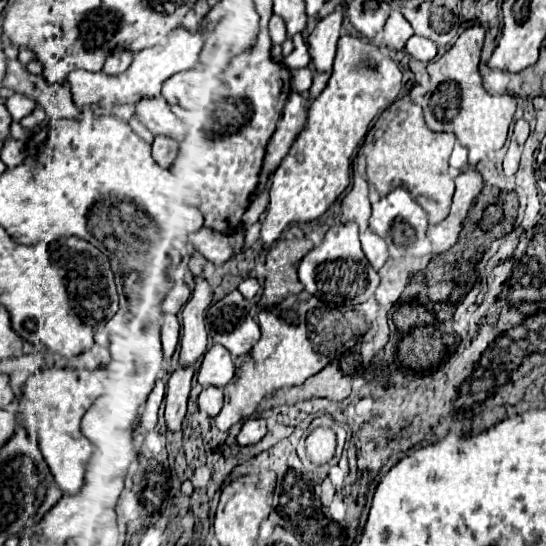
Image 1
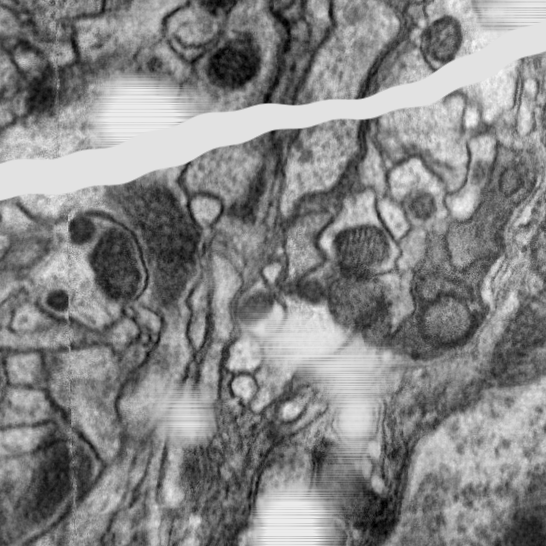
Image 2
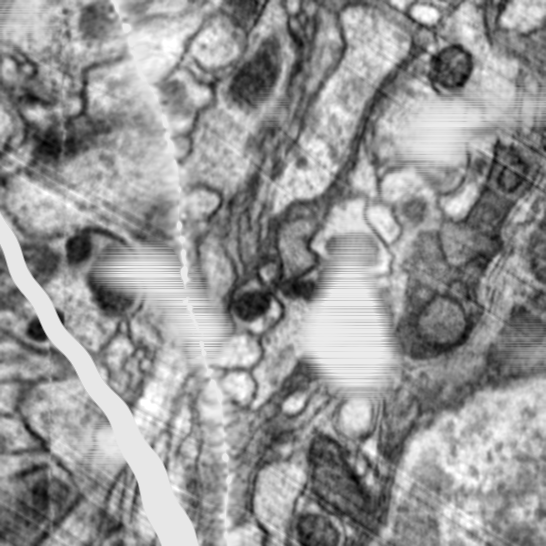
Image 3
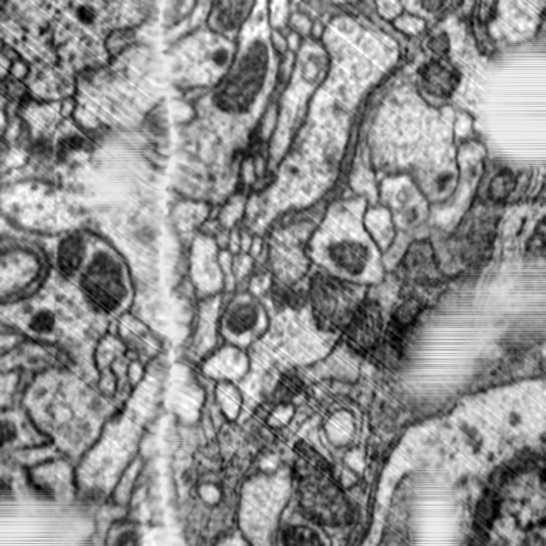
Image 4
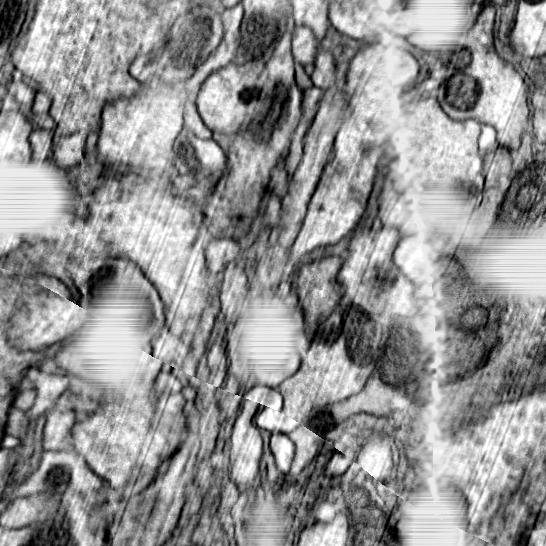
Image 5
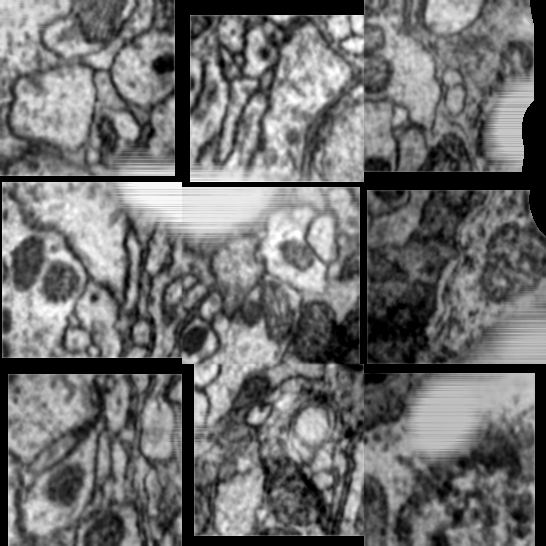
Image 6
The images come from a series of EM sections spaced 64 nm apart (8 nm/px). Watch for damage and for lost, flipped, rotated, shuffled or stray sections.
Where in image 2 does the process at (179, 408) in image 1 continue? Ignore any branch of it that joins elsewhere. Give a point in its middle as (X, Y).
(210, 370)

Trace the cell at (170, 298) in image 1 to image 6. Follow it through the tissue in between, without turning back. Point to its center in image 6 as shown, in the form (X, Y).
(141, 334)

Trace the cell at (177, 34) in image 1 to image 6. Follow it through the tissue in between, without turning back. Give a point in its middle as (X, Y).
(57, 107)

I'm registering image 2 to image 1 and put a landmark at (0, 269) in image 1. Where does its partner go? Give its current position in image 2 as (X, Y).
(25, 250)

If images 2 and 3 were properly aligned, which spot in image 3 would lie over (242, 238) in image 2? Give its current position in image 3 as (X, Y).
(238, 234)

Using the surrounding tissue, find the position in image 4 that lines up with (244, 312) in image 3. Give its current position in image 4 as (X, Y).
(233, 323)

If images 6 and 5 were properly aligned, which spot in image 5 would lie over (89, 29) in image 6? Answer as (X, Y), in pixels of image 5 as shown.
(176, 59)

